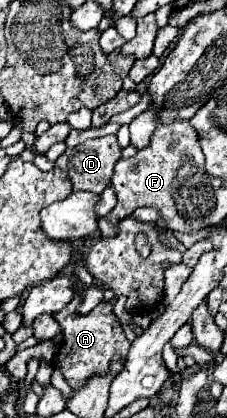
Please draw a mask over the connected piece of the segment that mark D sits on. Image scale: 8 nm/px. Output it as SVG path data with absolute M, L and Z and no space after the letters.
M104 136L74 148L66 148L66 152L54 164L56 168L68 172L72 190L102 194L102 190L110 184L114 164L120 158L120 150L122 148L116 136Z

